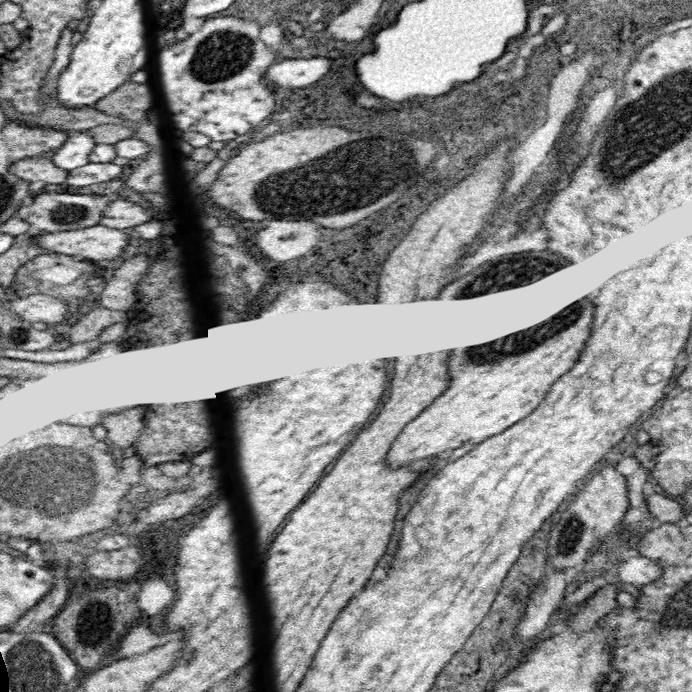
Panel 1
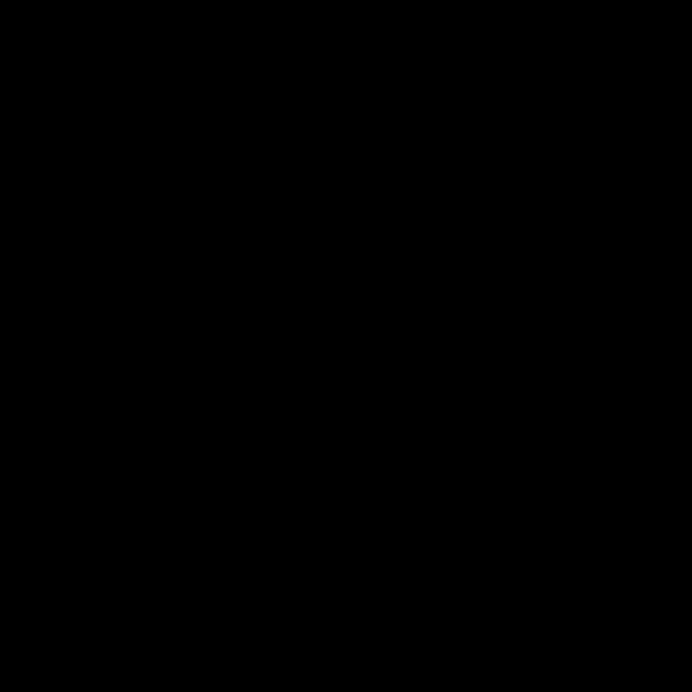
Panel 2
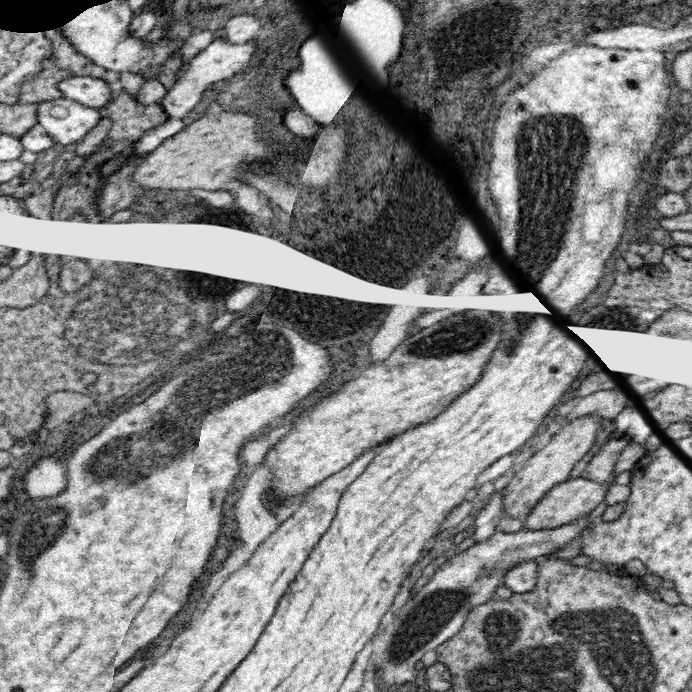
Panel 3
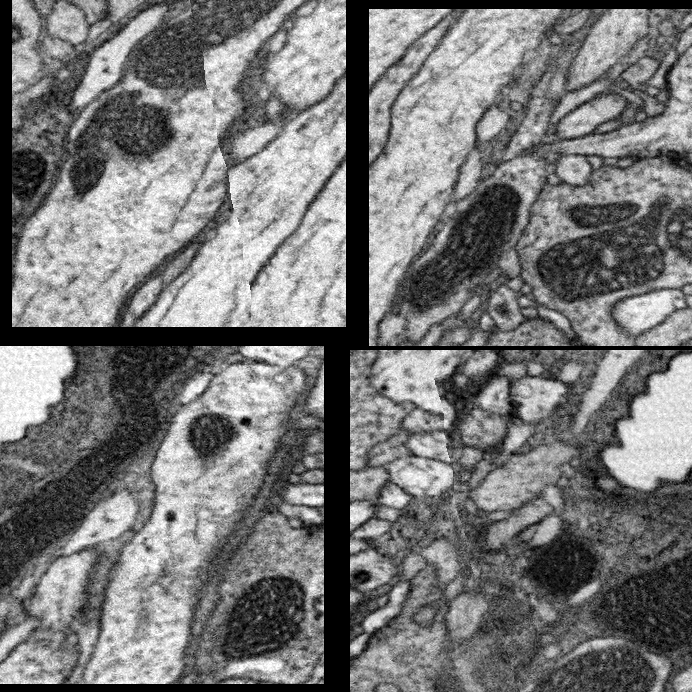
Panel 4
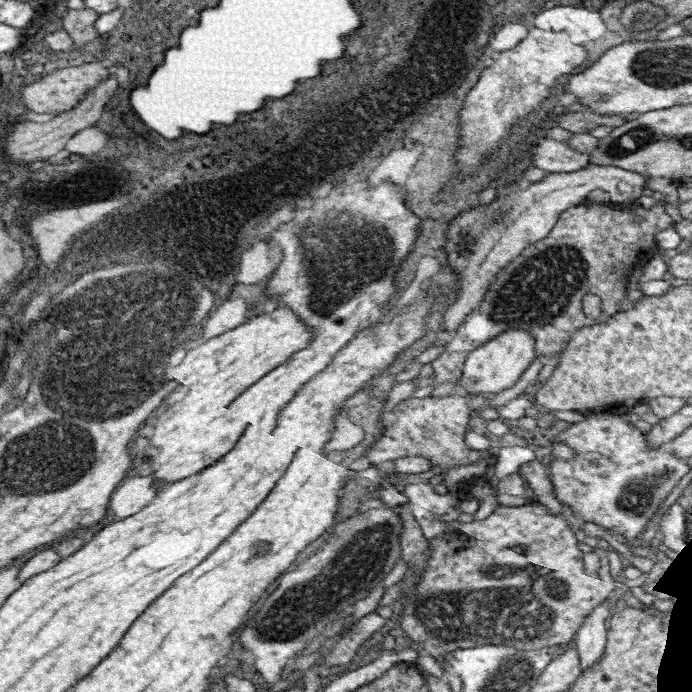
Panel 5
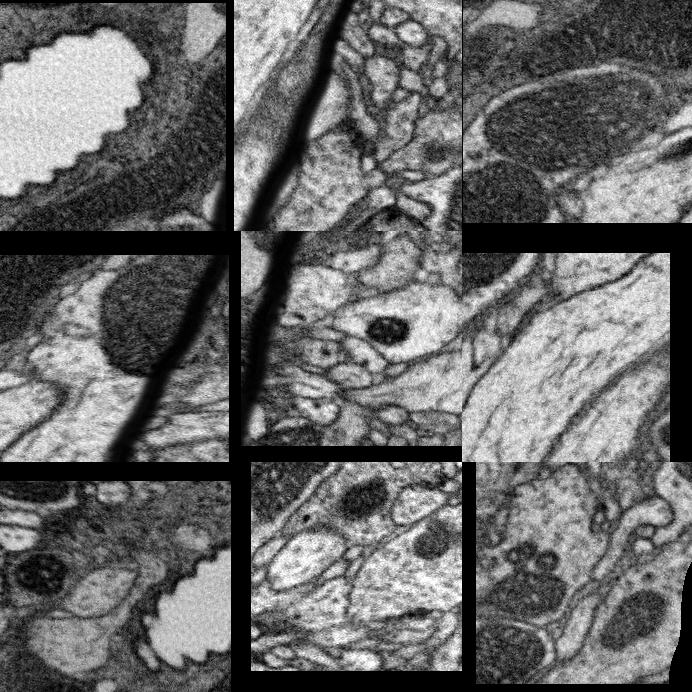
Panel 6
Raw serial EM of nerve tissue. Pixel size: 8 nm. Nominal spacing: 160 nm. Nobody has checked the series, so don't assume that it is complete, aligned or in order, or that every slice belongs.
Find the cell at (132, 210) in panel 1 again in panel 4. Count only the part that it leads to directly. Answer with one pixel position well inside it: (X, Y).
(367, 571)

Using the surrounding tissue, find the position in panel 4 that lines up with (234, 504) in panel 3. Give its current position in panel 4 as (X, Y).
(266, 96)

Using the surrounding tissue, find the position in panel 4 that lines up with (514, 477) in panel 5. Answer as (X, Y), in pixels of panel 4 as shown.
(647, 126)

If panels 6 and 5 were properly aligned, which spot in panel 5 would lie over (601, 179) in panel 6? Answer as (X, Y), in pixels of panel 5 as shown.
(144, 422)

